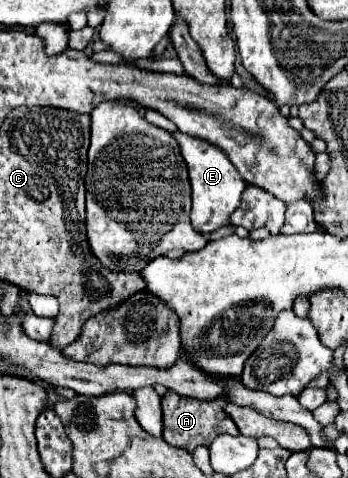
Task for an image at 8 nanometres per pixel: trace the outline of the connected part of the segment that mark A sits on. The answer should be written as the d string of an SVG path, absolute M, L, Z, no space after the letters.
M168 392L162 398L162 414L164 414L164 418L162 418L164 420L162 438L174 448L184 448L188 452L194 452L194 448L208 446L220 434L232 434L232 436L240 434L236 424L224 414L224 406L226 406L224 398L202 402L202 400L196 400L196 398L178 396L176 392Z

